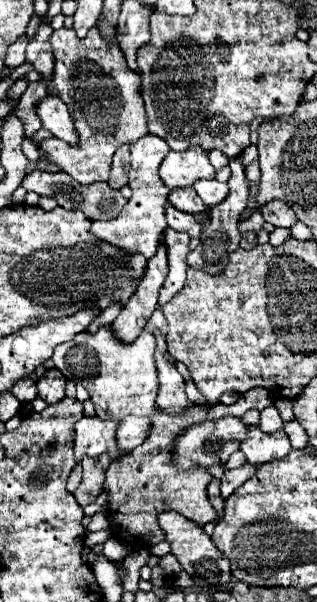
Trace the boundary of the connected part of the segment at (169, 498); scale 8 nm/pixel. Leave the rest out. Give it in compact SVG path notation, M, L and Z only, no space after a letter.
M254 388L240 396L236 404L192 404L188 406L188 412L184 416L168 416L160 412L158 408L152 412L152 432L148 434L148 440L140 444L140 448L134 448L132 452L112 460L106 480L104 480L104 492L108 494L108 520L110 520L110 532L114 538L124 542L130 548L146 548L150 544L158 544L164 540L164 534L156 522L156 516L164 510L176 510L182 516L194 520L196 524L204 526L206 522L216 520L216 512L212 504L208 502L206 486L212 482L212 474L206 472L208 468L190 468L188 472L180 472L176 464L172 464L170 448L172 440L184 432L184 428L190 428L192 424L204 420L204 418L222 418L228 414L240 416L250 408L266 408L272 404L272 396L266 388Z

